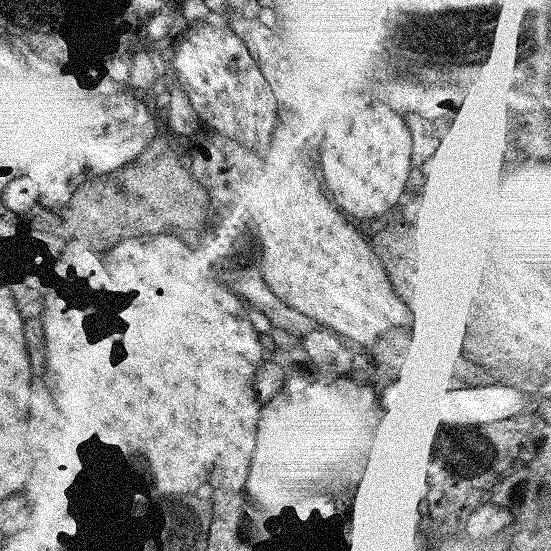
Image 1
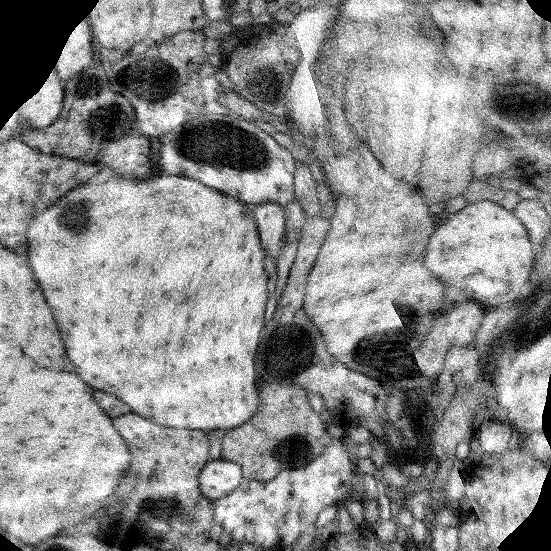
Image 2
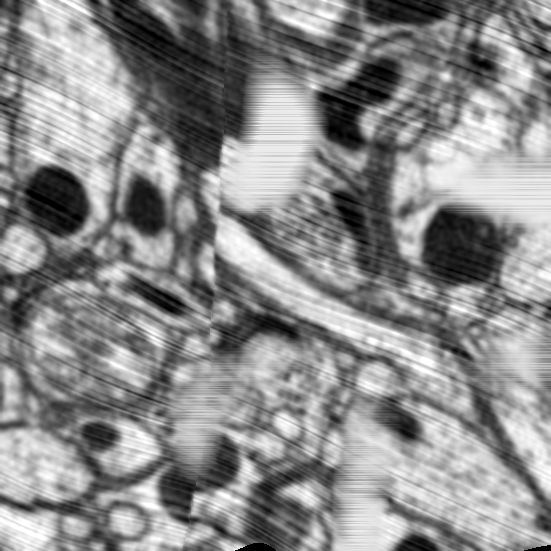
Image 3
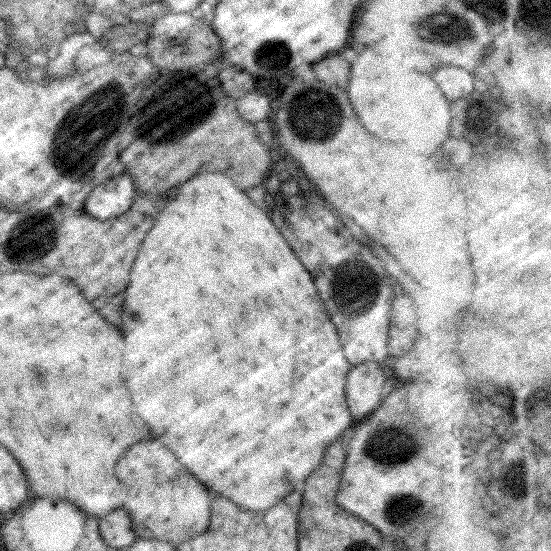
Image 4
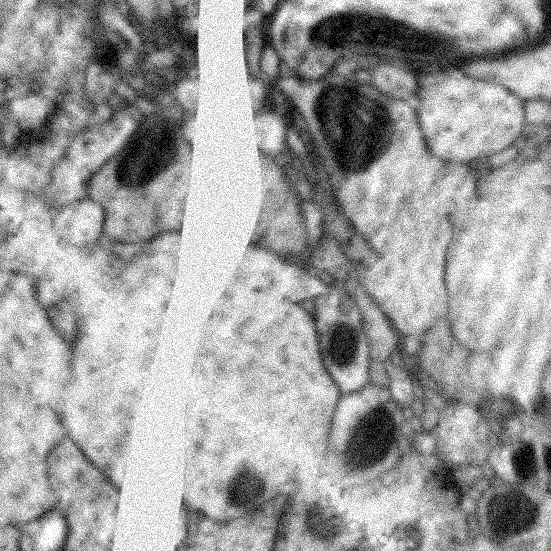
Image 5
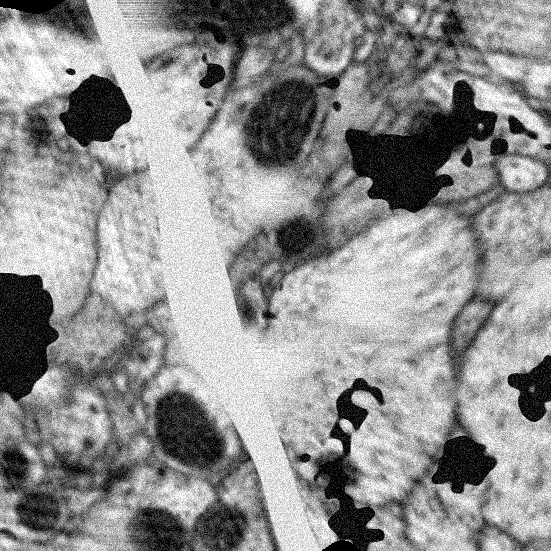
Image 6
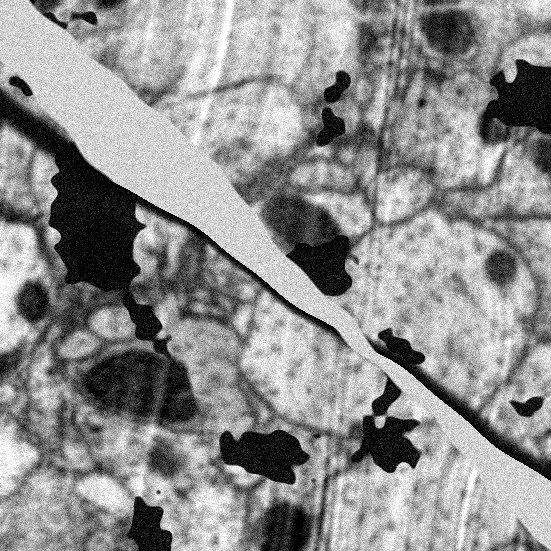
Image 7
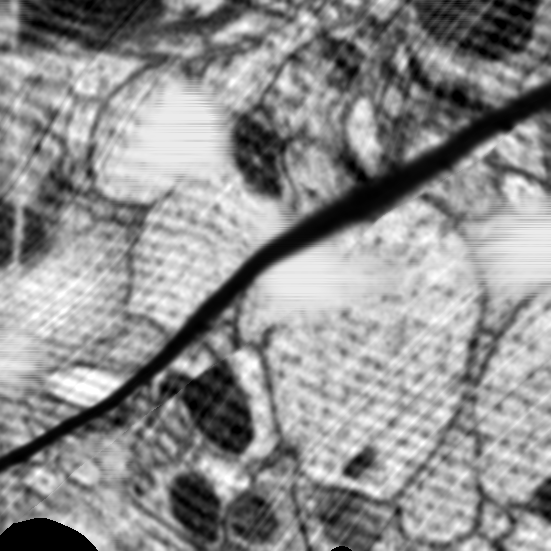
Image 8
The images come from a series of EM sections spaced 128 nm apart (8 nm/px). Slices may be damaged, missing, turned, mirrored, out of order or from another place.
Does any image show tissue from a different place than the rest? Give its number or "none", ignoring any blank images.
3

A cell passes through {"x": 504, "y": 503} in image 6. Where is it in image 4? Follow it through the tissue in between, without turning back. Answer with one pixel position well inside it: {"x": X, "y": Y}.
{"x": 16, "y": 354}

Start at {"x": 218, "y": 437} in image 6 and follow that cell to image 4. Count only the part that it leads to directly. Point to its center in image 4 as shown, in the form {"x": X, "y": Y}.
{"x": 362, "y": 389}

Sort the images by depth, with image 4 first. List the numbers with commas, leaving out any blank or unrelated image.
4, 7, 5, 6, 2, 8, 1

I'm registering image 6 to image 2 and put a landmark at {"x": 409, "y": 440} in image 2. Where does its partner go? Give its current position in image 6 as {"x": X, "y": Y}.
{"x": 359, "y": 51}

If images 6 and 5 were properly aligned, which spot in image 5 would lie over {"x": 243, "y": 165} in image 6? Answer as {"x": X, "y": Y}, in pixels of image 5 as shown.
{"x": 372, "y": 173}

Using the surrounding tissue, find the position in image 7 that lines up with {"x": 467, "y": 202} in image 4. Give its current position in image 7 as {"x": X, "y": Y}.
{"x": 172, "y": 70}

